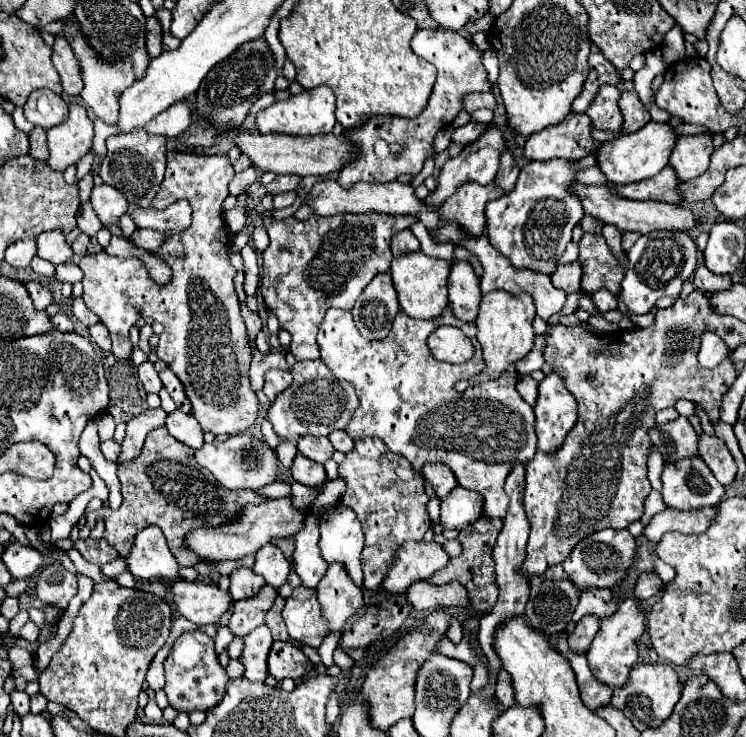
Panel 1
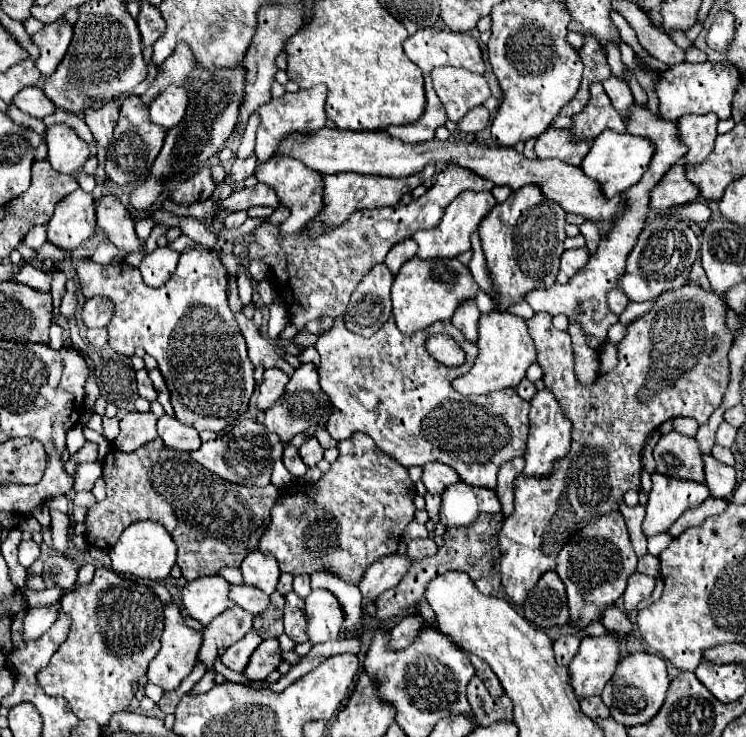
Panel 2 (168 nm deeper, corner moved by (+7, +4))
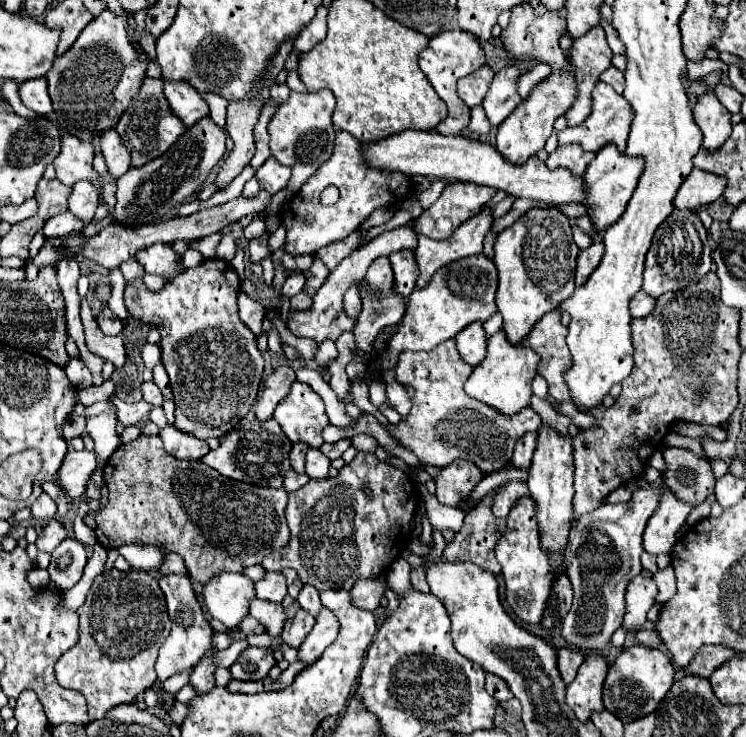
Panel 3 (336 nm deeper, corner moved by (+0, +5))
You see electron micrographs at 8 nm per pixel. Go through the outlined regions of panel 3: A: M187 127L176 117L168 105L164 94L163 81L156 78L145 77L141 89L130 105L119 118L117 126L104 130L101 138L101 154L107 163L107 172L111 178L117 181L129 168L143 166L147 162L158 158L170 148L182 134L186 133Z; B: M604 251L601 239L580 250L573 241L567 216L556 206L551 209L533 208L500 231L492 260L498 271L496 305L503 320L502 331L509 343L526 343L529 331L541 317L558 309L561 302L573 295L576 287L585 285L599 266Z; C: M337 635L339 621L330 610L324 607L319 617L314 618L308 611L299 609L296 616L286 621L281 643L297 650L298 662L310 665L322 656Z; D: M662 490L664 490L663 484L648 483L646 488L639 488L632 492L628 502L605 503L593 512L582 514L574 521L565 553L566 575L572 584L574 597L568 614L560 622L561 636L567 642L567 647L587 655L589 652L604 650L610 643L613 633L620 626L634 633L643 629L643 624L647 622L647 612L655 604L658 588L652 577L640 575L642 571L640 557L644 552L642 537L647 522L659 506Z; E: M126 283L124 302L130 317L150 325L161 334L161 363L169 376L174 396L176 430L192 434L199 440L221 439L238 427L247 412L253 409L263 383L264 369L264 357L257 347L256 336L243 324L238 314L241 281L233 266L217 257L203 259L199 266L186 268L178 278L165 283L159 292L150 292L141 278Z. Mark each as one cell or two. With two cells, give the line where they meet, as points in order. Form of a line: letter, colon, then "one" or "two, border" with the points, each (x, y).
A: two, border (114, 129), (129, 153), (132, 166)
B: two, border (580, 250), (576, 255), (575, 261), (574, 281), (576, 286)
C: two, border (316, 618), (304, 640), (296, 649)
D: two, border (639, 575), (637, 574), (626, 585), (625, 611), (622, 625)
E: one

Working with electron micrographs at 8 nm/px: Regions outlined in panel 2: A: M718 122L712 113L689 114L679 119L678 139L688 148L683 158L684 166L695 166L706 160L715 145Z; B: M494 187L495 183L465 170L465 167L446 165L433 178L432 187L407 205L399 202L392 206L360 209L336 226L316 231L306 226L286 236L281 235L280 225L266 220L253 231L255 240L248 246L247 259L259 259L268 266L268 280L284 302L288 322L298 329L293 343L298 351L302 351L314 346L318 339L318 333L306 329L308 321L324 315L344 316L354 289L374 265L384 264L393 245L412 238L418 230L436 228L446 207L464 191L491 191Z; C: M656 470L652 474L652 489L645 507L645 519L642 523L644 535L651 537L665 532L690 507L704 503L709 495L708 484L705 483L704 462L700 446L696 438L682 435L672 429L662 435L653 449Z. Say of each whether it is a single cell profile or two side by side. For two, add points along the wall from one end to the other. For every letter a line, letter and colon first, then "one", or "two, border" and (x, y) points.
A: one
B: one
C: two, border (657, 472), (673, 477), (690, 478), (694, 481), (704, 482)

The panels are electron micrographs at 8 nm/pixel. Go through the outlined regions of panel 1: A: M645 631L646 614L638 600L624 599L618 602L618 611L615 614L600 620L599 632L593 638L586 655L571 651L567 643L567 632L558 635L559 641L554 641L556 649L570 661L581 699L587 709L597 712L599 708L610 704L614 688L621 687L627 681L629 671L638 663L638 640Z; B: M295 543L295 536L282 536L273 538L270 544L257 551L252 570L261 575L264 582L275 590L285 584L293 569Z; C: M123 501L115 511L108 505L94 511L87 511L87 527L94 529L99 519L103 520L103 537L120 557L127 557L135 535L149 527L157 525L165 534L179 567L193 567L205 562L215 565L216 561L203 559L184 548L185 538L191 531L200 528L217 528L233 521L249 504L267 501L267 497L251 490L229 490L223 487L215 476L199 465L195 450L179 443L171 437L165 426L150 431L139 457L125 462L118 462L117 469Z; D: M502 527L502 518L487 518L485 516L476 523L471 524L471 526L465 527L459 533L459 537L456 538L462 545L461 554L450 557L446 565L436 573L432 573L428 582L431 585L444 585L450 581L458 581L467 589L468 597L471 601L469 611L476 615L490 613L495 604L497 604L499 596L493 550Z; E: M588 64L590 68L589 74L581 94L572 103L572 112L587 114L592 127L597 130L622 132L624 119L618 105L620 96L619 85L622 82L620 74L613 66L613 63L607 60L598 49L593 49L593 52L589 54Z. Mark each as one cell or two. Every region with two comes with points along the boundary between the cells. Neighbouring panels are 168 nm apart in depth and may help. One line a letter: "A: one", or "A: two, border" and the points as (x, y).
A: two, border (586, 655), (591, 673), (598, 680), (613, 688)
B: two, border (270, 544), (274, 544), (292, 565)
C: one
D: one
E: two, border (618, 86), (604, 84), (586, 108), (586, 113)

